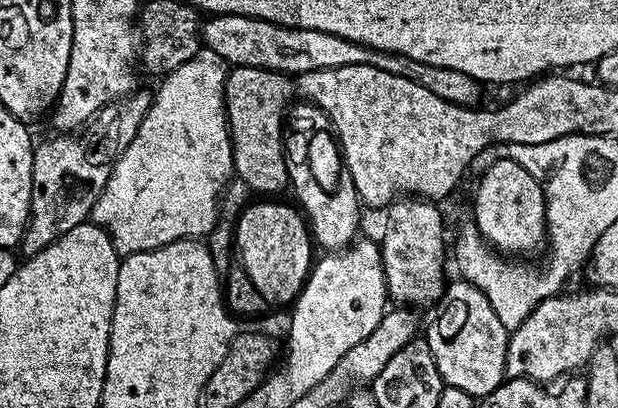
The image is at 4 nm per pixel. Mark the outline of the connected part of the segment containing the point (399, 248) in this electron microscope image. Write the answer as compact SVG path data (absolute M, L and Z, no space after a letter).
M401 196L387 207L384 238L379 239L388 297L412 308L439 303L444 296L444 218L435 201Z

